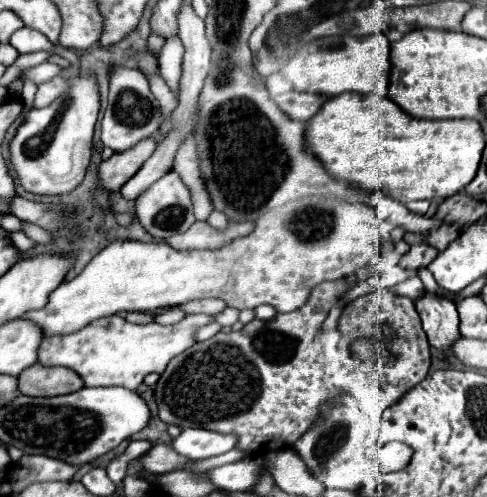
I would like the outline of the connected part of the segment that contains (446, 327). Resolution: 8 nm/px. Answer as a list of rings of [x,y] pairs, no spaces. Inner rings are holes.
[[[422,290],[422,296],[416,300],[416,310],[422,318],[422,326],[428,334],[430,344],[434,348],[444,350],[446,356],[450,356],[450,344],[460,336],[460,318],[456,312],[456,302],[440,294]]]

